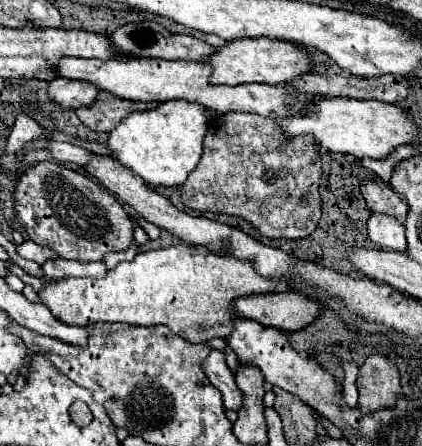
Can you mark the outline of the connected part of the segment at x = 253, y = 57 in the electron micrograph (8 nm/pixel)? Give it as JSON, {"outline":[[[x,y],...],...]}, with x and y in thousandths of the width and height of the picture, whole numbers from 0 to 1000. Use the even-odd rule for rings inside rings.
{"outline":[[[566,85],[538,94],[514,117],[491,126],[486,139],[500,148],[500,175],[495,175],[500,188],[552,188],[552,193],[581,184],[671,188],[732,157],[732,130],[713,112],[713,103],[642,85]]]}

